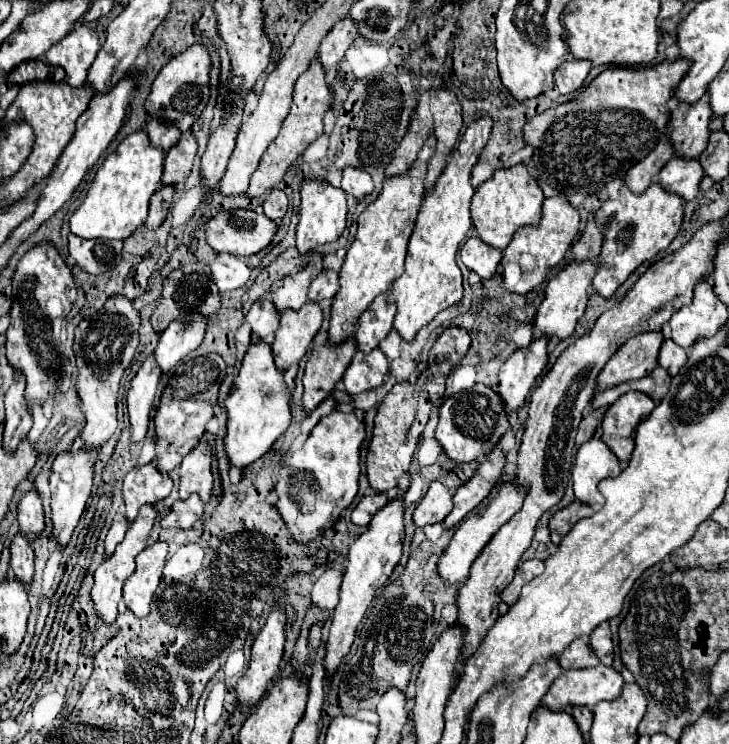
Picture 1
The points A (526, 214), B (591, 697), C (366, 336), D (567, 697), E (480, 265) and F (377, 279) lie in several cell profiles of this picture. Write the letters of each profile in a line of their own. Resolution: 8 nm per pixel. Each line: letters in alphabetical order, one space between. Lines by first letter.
A
B D
C
E
F

